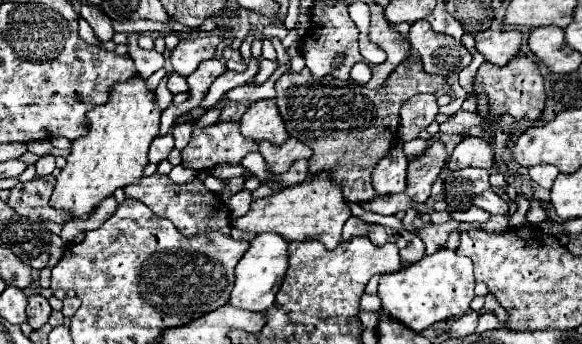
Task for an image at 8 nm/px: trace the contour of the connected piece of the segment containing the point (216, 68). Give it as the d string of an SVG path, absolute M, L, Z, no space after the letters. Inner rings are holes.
M211 58L211 60L205 60L201 62L201 66L187 76L187 84L189 84L189 94L191 98L197 98L197 106L201 104L201 100L205 98L211 82L221 74L225 72L225 62L217 60L217 58Z

